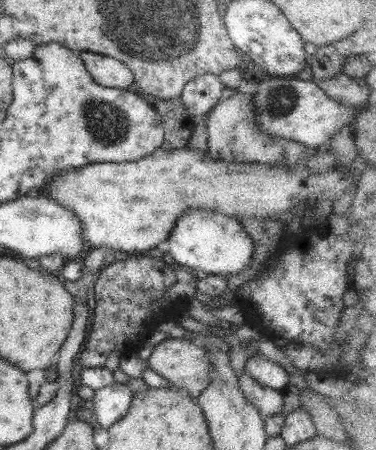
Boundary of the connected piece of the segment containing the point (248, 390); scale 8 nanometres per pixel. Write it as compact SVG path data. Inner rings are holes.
M246 368L242 370L238 380L245 398L253 406L257 407L257 410L263 416L273 416L273 414L285 415L282 392L261 386L257 380L254 380L247 374Z

